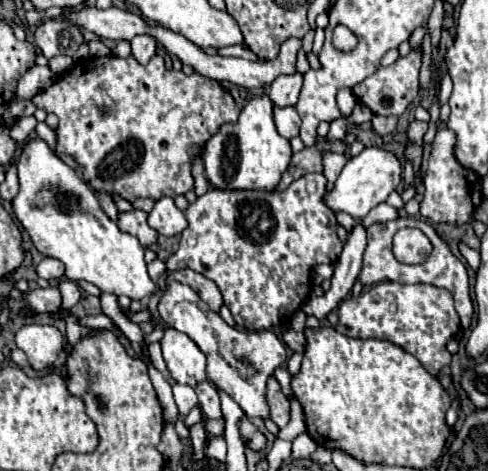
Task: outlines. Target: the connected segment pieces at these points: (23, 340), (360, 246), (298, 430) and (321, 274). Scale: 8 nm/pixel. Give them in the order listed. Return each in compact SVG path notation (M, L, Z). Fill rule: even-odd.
M23 325L15 333L17 347L27 355L33 371L43 371L55 363L63 349L63 335L53 325Z
M357 223L343 247L343 253L339 255L335 263L335 275L331 279L331 289L323 297L311 297L303 311L307 315L315 315L317 319L325 319L329 311L333 311L353 289L353 283L361 271L361 257L367 245L365 229L361 223Z
M291 399L291 421L287 423L287 427L283 427L283 429L277 433L277 437L279 437L279 439L293 441L297 435L301 435L301 433L305 433L305 431L307 431L307 427L305 427L303 409L301 409L301 405L299 405L295 399Z
M321 264L314 268L312 274L313 285L321 285L324 280L330 280L334 273L334 268L330 264Z

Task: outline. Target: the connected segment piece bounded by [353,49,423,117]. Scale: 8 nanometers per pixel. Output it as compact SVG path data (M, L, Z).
M411 49L407 57L399 57L389 67L379 67L371 77L357 83L353 87L353 95L357 97L359 103L369 107L375 115L397 115L399 117L421 91L421 87L419 87L421 59L423 59L423 51L421 49Z

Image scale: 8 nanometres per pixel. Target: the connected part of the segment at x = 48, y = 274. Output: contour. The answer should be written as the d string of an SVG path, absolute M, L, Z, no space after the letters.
M45 257L45 259L37 265L37 275L39 275L41 279L47 279L47 281L51 281L51 279L61 279L61 277L65 275L65 267L63 267L61 261L57 261L57 259L53 259L53 257Z

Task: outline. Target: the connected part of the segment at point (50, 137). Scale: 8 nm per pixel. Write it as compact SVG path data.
M37 123L35 133L37 133L41 139L45 139L51 149L55 149L55 131L53 131L51 127L47 127L47 123Z

